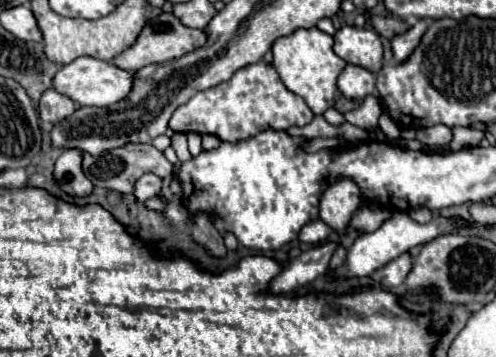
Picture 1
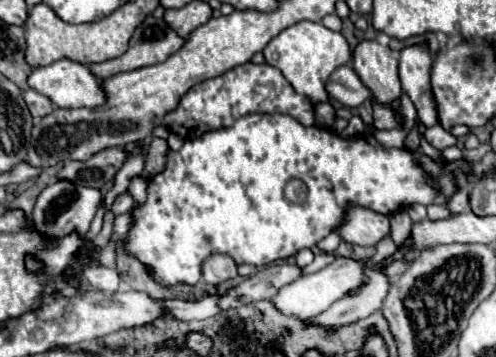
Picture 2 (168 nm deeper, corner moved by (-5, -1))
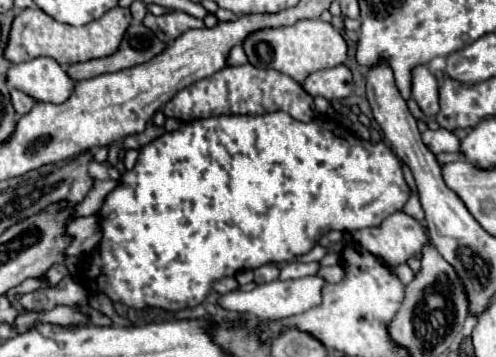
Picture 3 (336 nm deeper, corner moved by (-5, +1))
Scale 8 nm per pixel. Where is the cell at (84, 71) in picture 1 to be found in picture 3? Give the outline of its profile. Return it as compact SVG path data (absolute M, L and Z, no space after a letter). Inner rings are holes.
M37 57L11 65L5 81L9 87L23 91L31 99L47 103L63 103L73 91L73 81L67 71L49 57Z

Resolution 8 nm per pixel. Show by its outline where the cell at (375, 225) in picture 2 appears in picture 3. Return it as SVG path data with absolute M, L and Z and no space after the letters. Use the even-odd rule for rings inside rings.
M405 211L389 215L379 227L355 231L353 239L391 265L407 263L411 257L421 259L421 251L429 243L425 223L411 219Z

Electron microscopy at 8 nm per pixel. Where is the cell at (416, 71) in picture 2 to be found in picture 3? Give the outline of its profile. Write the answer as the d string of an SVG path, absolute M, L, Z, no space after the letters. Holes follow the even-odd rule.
M425 65L413 69L413 99L421 107L423 115L435 117L439 113L439 89L437 79Z

